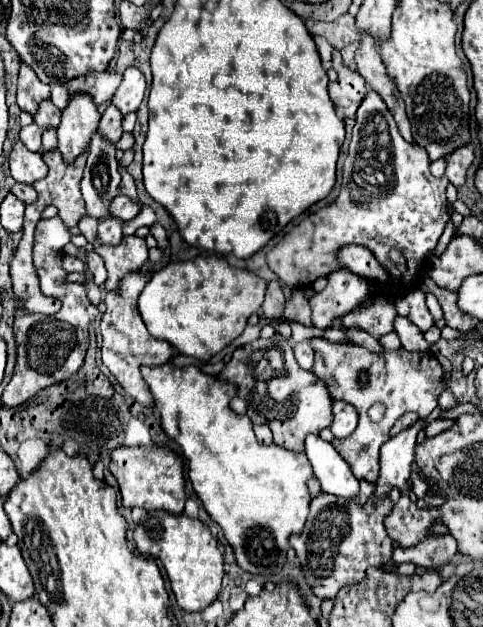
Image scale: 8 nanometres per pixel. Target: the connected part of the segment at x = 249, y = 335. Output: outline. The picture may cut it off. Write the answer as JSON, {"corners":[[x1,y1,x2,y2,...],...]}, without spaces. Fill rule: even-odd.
{"corners":[[258,323,258,325,248,325,244,331,242,331,242,335,234,341,238,347,240,345,246,345,246,343,252,343,254,339,258,339,258,335,260,335,260,329,262,329,262,325]]}

